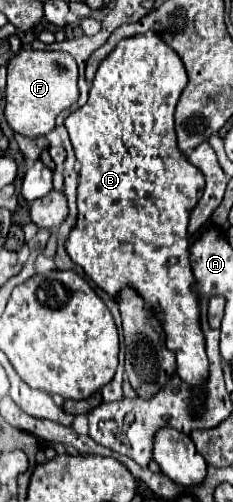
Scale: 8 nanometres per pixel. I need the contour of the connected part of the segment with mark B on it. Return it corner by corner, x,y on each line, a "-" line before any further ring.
154,31
122,39
106,61
100,63
86,105
72,111
64,123
76,159
80,161
78,223
66,241
66,251
70,259
116,301
126,287
138,291
146,309
162,323
166,347
176,355
176,375
192,387
192,411
200,415
204,411
202,389
208,379
208,357
200,327
200,299
192,287
194,275
188,253
188,221
190,211
202,197
204,175
198,167
188,163
176,145
174,109
186,83
188,77
182,59

